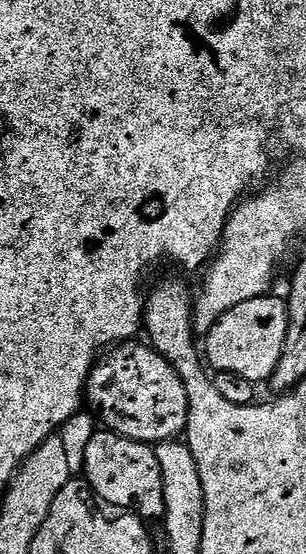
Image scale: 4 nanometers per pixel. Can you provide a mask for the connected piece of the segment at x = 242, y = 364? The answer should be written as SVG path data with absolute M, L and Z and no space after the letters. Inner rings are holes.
M268 294L249 298L241 306L233 306L209 330L205 337L205 360L215 372L241 374L259 386L270 381L277 362L281 362L281 350L285 350L285 338L289 330L289 310L287 301L282 295ZM207 344L207 348L206 348ZM212 364L212 365L211 365Z

